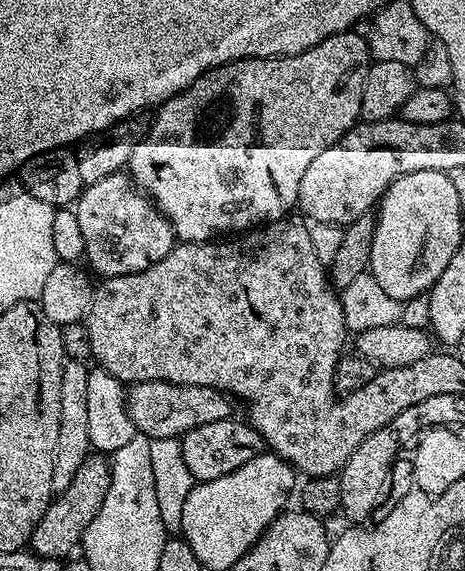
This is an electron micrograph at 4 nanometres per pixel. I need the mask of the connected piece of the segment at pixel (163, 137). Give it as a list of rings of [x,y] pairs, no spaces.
[[[348,31],[346,33],[338,33],[333,35],[329,39],[325,39],[321,43],[317,43],[309,51],[301,51],[300,53],[294,53],[288,57],[250,57],[249,59],[237,59],[236,61],[230,61],[224,65],[218,65],[212,69],[206,69],[204,73],[199,76],[196,81],[189,87],[185,87],[182,93],[173,95],[169,100],[164,101],[162,105],[158,106],[154,110],[155,118],[152,116],[150,118],[147,132],[143,134],[143,140],[137,143],[137,147],[133,147],[133,155],[129,160],[127,160],[126,168],[129,170],[129,176],[132,181],[135,182],[136,186],[142,192],[146,193],[148,197],[151,198],[156,209],[167,218],[167,223],[170,225],[171,230],[175,233],[176,238],[180,242],[186,243],[188,241],[209,241],[218,238],[220,235],[218,233],[223,233],[226,229],[239,229],[235,231],[247,231],[252,227],[262,226],[264,223],[270,223],[280,216],[279,213],[279,184],[282,183],[283,177],[287,177],[291,173],[291,185],[298,187],[301,183],[301,179],[305,175],[305,171],[309,168],[309,163],[313,163],[313,159],[317,159],[317,155],[321,155],[321,151],[325,151],[329,147],[338,145],[340,139],[347,132],[352,129],[354,125],[360,120],[361,117],[361,91],[363,90],[363,84],[365,83],[365,75],[367,74],[367,68],[373,63],[373,58],[371,55],[371,47],[369,41],[361,36],[357,35],[355,32]]]

